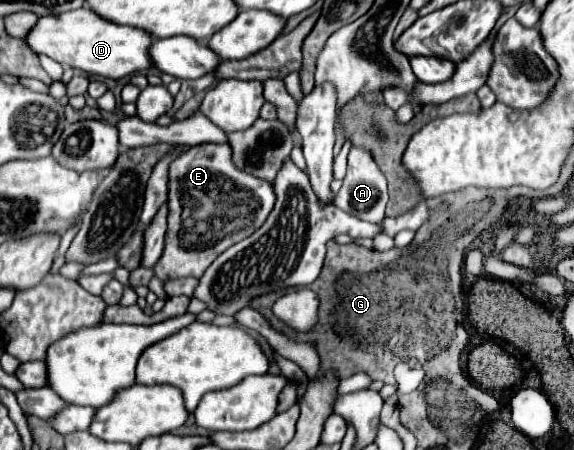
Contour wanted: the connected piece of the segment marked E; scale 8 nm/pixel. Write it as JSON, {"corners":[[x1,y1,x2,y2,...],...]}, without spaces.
{"corners":[[202,143,190,147,186,153,182,153,176,161,170,165,170,191,168,191,168,233,166,233,166,249,162,259,154,265,154,279,150,281,150,291,154,291,158,297,166,297,162,283,166,279,180,279,180,277,202,277,202,273,208,269,208,265,228,247,234,243,250,237,270,215,270,209,274,205,274,191,272,183,256,181,254,175,242,173,240,169,234,169,230,161,230,145,228,143]]}

